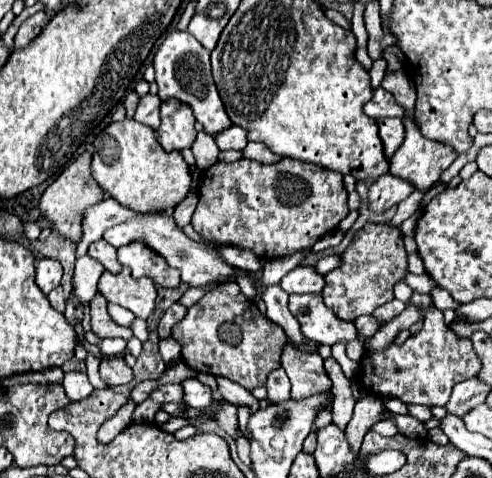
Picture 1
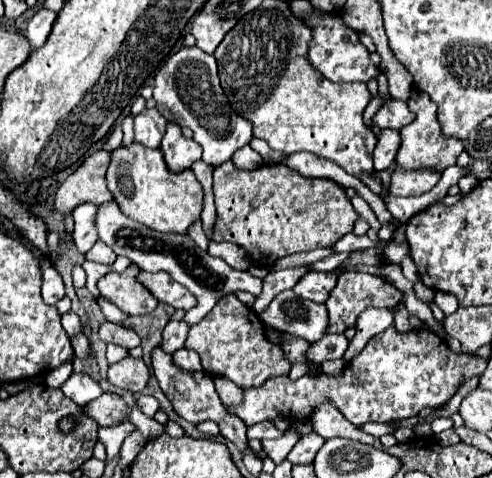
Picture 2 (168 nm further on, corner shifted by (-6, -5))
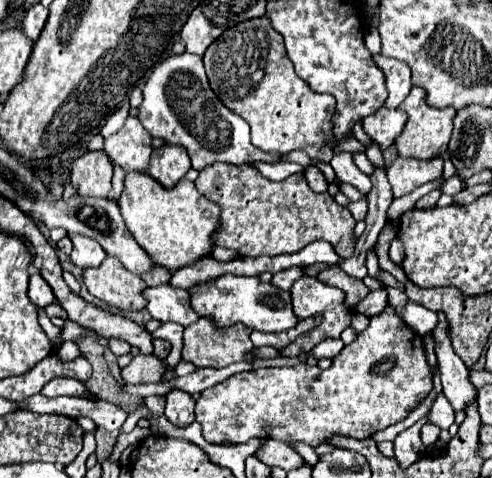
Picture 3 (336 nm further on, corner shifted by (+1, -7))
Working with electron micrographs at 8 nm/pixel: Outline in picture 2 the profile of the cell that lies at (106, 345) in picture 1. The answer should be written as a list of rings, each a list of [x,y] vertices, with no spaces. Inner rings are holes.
[[[83,333],[78,334],[78,336],[72,340],[72,348],[74,348],[74,352],[76,352],[76,358],[86,358],[86,356],[90,356],[89,342]]]

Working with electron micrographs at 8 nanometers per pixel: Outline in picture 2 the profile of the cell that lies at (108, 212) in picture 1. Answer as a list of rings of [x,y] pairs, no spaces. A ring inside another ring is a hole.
[[[82,204],[82,206],[76,206],[76,210],[72,212],[72,218],[74,218],[72,236],[74,236],[76,248],[80,254],[86,254],[98,240],[96,210],[98,210],[98,206],[94,206],[94,204]]]

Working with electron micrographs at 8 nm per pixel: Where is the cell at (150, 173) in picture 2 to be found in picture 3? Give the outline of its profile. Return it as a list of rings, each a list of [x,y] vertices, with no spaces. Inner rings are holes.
[[[131,172],[125,176],[125,190],[119,198],[119,210],[129,232],[149,254],[149,258],[155,264],[171,270],[185,268],[201,258],[211,256],[211,236],[221,226],[219,206],[205,196],[199,198],[195,184],[187,178],[183,178],[181,184],[177,184],[173,190],[167,190],[147,174]]]

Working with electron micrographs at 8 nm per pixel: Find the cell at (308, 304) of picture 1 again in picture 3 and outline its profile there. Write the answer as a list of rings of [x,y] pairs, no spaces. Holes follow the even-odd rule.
[[[225,274],[205,284],[189,288],[191,306],[199,316],[205,316],[215,322],[219,328],[229,328],[231,324],[245,324],[253,330],[261,332],[283,332],[297,324],[297,316],[291,310],[291,296],[285,290],[275,288],[273,284],[265,284],[259,276],[235,276]]]

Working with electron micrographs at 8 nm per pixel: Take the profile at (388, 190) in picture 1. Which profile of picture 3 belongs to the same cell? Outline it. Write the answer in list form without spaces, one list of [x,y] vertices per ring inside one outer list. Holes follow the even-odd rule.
[[[437,156],[437,160],[405,160],[397,158],[387,168],[387,180],[393,188],[393,196],[405,196],[413,192],[417,186],[425,182],[433,182],[441,178],[443,172],[443,158]]]

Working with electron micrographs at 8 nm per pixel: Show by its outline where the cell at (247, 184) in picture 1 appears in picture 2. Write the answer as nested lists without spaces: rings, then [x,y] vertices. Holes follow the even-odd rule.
[[[224,162],[220,166],[214,168],[214,202],[216,202],[216,224],[214,224],[214,234],[212,234],[212,240],[214,242],[232,242],[232,244],[238,244],[246,250],[246,254],[250,256],[250,260],[254,264],[260,264],[260,266],[266,266],[266,268],[272,268],[276,264],[276,260],[288,256],[288,254],[296,254],[296,252],[308,252],[308,250],[316,250],[316,248],[330,248],[334,246],[344,234],[352,232],[354,228],[354,222],[358,220],[358,214],[356,210],[352,208],[348,196],[346,196],[346,190],[342,186],[338,186],[336,182],[332,180],[318,180],[318,178],[304,178],[300,176],[298,172],[282,166],[282,164],[264,164],[256,170],[238,170],[232,162]]]

